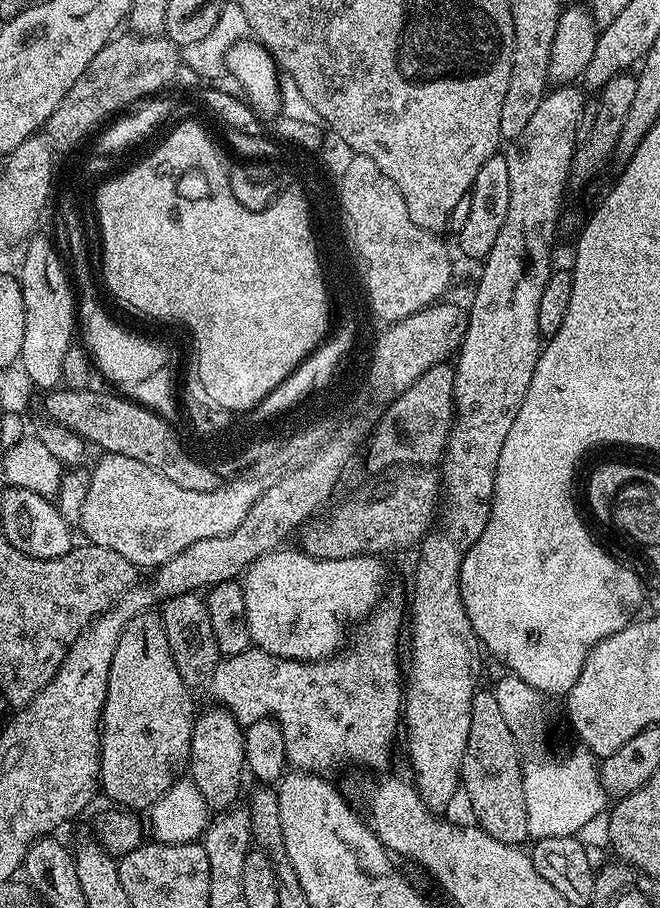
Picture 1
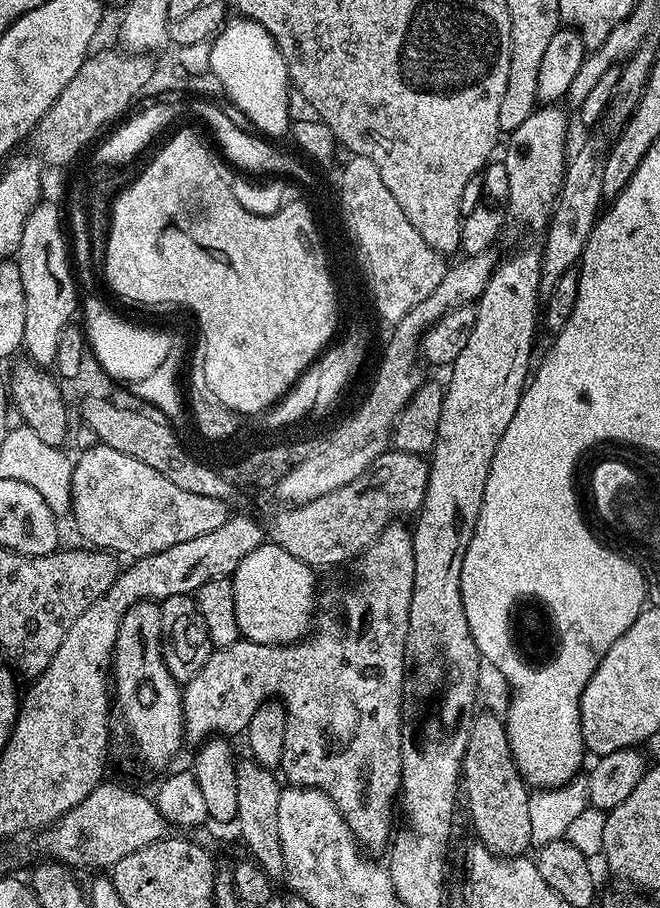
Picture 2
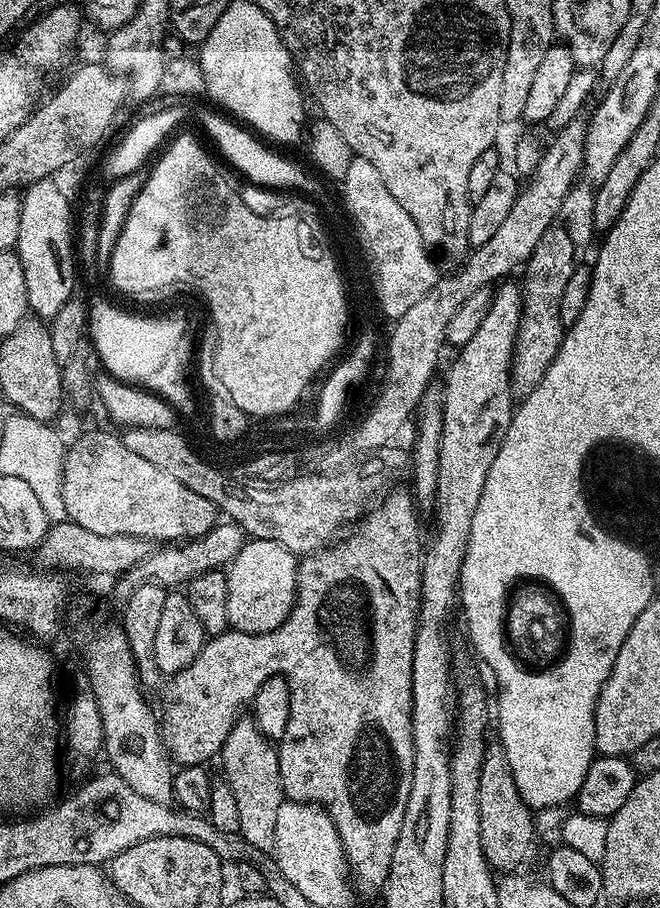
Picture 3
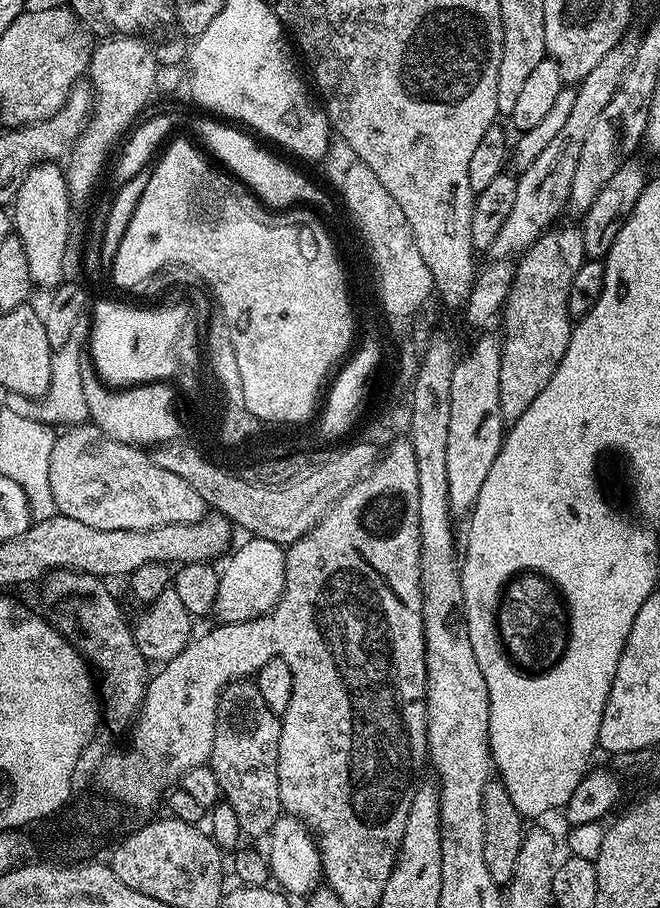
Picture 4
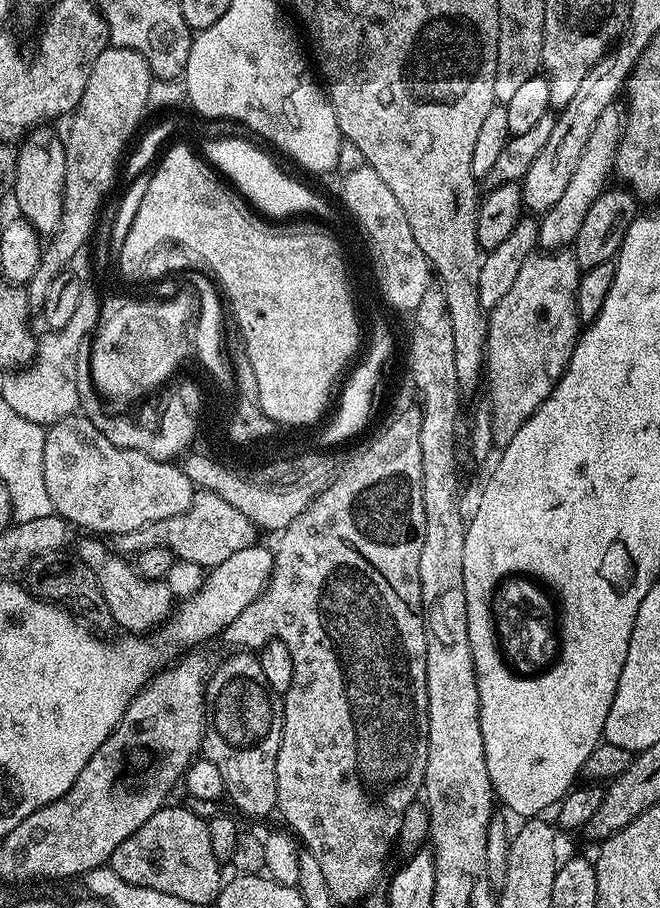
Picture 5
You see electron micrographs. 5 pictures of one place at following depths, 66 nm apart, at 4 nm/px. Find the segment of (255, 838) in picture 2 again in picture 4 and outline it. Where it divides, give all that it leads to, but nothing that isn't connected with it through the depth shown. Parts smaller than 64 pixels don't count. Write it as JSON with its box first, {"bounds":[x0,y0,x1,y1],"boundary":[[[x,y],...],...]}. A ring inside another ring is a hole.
{"bounds":[210,678,282,837],"boundary":[[[241,678],[225,687],[220,693],[216,709],[216,727],[210,732],[210,766],[218,778],[223,799],[238,814],[238,826],[245,837],[267,837],[274,822],[282,814],[278,794],[278,742],[281,717],[271,712],[258,690],[248,678]]]}

